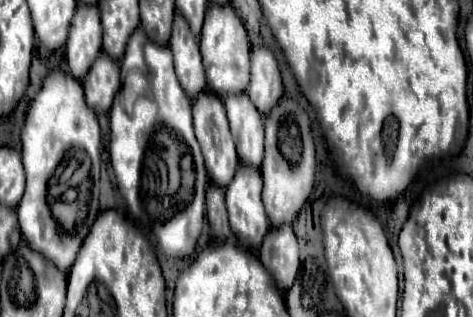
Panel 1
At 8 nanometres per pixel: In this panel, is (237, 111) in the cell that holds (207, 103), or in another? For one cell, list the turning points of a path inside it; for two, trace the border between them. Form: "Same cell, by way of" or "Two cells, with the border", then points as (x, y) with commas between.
Two cells, with the border (222, 99), (227, 111), (227, 118), (229, 121), (230, 131), (236, 146), (238, 159), (240, 160), (240, 166)

